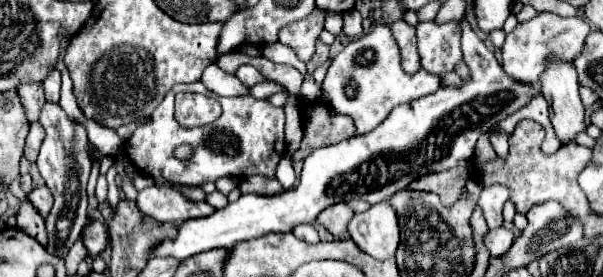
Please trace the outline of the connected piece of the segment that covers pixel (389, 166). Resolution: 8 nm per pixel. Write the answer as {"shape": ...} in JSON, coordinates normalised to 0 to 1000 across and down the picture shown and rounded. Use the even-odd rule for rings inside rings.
{"shape":[[[773,61],[763,76],[763,112],[766,191],[783,256],[783,292],[769,300],[763,321],[730,314],[723,336],[660,379],[624,466],[604,487],[587,487],[557,523],[524,538],[504,574],[501,653],[478,690],[458,704],[411,697],[345,783],[302,798],[295,812],[292,863],[272,863],[252,892],[245,942],[262,928],[305,942],[318,921],[368,892],[378,899],[398,870],[425,863],[441,841],[484,834],[494,805],[521,805],[547,740],[584,718],[604,718],[620,740],[640,726],[657,690],[673,682],[687,646],[713,617],[776,596],[786,567],[786,523],[796,480],[862,394],[892,329],[886,314],[862,314],[862,300],[849,300],[849,285],[836,271],[819,191],[793,141]]]}

